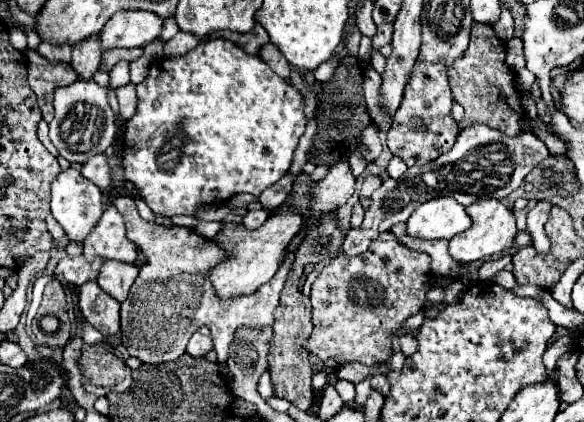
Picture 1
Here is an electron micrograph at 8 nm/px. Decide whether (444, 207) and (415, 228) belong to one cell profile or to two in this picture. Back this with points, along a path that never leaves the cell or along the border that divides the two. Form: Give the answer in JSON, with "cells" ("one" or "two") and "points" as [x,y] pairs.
{"cells":"one","points":[[438,218]]}

